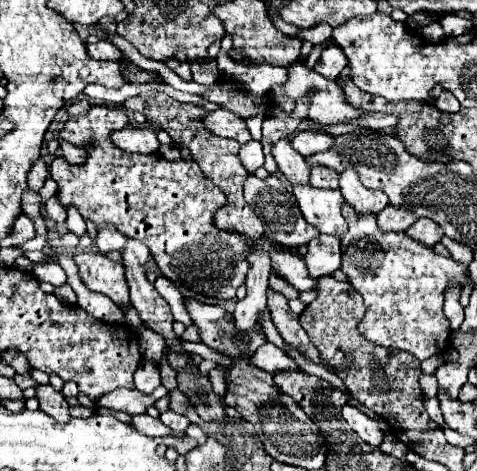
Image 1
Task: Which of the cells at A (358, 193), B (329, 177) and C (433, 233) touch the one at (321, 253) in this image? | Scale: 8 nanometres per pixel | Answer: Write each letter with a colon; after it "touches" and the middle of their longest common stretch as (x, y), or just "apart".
A: apart
B: apart
C: apart

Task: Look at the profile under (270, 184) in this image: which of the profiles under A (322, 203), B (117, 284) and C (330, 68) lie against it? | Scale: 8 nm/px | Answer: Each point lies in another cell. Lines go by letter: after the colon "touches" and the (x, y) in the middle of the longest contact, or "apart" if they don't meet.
A: touches (302, 213)
B: apart
C: apart

